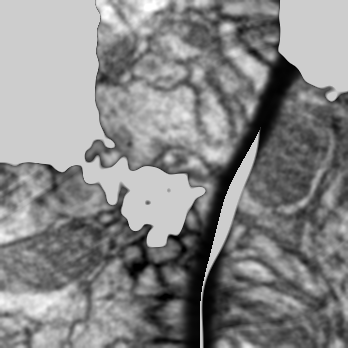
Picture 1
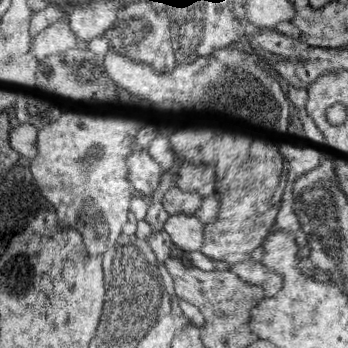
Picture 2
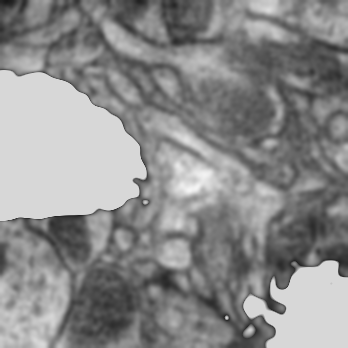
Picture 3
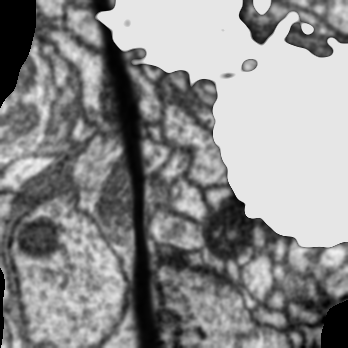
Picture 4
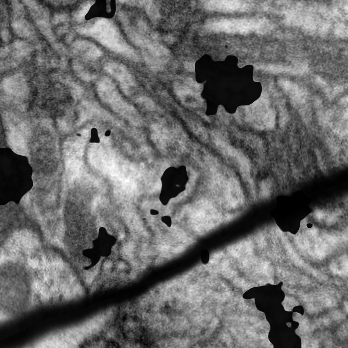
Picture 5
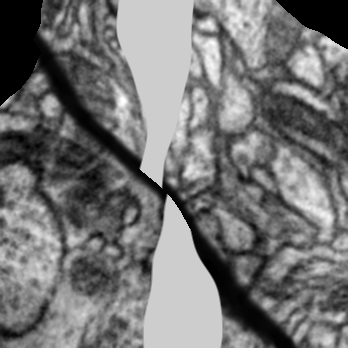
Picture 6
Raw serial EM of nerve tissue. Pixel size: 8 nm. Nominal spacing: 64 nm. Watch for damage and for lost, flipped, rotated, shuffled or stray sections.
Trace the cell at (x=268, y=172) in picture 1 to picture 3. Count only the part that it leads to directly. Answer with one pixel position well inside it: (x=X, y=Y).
(x=227, y=99)

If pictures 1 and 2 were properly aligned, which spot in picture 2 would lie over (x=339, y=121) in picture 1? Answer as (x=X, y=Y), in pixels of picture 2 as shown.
(x=253, y=43)

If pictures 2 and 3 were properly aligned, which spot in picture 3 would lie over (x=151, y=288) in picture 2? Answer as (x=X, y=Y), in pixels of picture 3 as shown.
(x=124, y=303)

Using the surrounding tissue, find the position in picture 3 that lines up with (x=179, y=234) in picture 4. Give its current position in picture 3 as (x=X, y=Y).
(x=166, y=251)

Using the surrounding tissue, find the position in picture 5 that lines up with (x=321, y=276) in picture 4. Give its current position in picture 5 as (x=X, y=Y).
(x=298, y=239)

